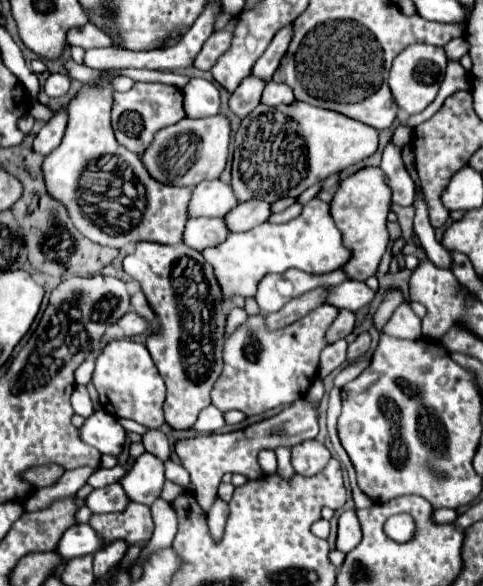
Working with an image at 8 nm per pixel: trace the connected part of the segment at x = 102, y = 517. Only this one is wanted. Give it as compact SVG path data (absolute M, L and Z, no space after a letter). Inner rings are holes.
M130 502L124 512L116 514L94 514L90 524L96 532L100 532L106 540L106 546L114 540L126 540L128 544L148 540L152 534L152 518L150 508Z

